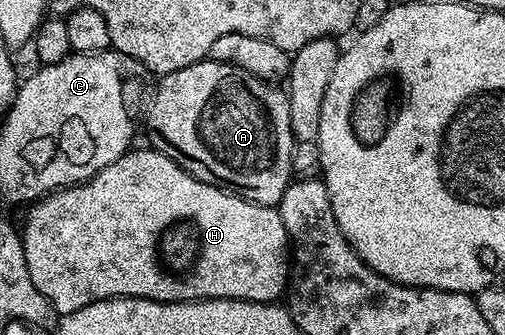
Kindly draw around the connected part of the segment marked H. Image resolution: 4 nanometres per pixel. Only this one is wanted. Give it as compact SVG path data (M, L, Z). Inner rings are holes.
M153 148L146 150L131 149L108 164L96 176L79 186L67 186L65 190L56 190L29 207L26 214L26 227L21 227L24 260L28 264L28 276L32 276L32 284L56 308L58 315L74 314L93 302L103 302L109 298L147 298L157 302L198 302L201 298L231 298L232 300L252 300L274 304L283 297L288 286L288 239L286 229L280 220L277 209L273 206L252 204L238 195L221 190L218 186L210 186L193 178L184 168L180 168L168 156Z

